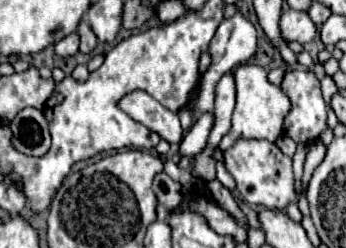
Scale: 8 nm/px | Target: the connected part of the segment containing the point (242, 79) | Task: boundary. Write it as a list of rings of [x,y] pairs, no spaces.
[[[252,64],[238,66],[234,72],[234,80],[236,80],[236,108],[232,114],[232,128],[222,138],[220,150],[230,148],[234,144],[234,140],[238,140],[238,136],[264,138],[264,140],[276,142],[276,138],[282,134],[282,120],[284,120],[286,112],[290,110],[288,96],[278,86],[268,82],[266,70],[260,66],[252,66]]]

